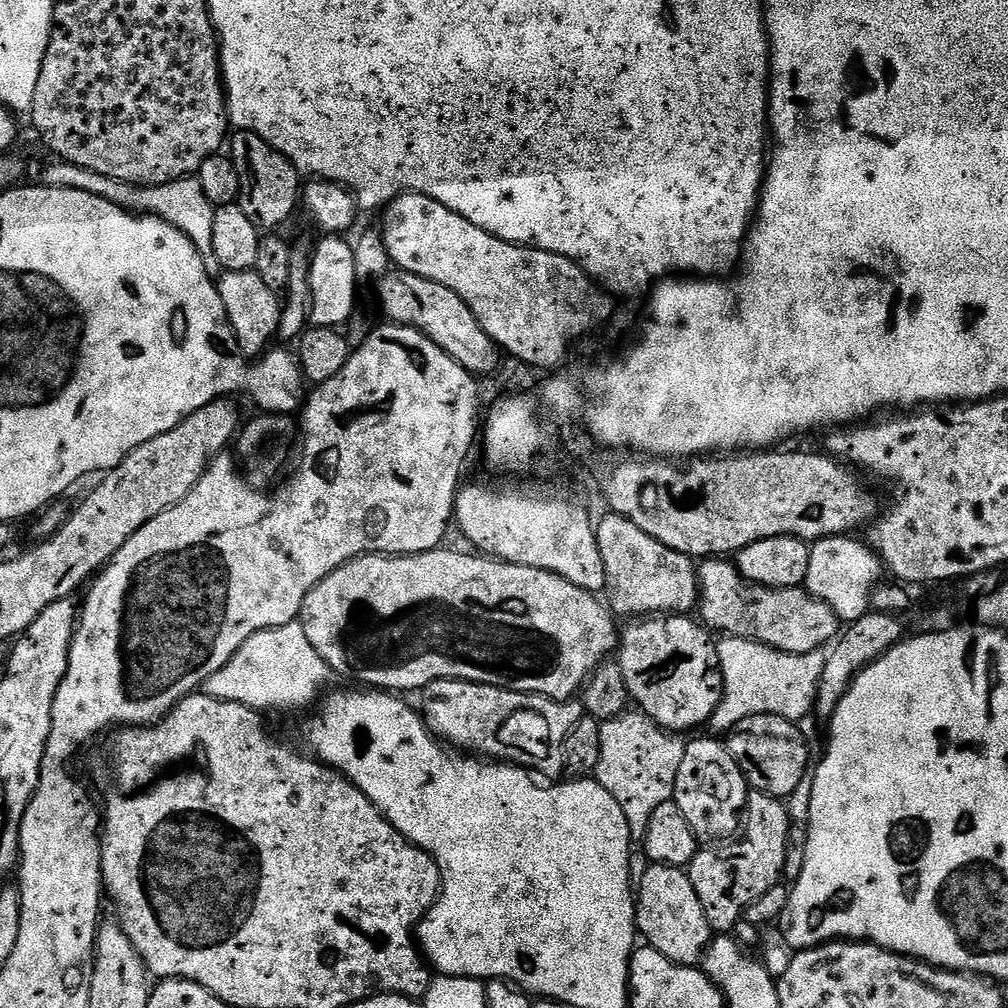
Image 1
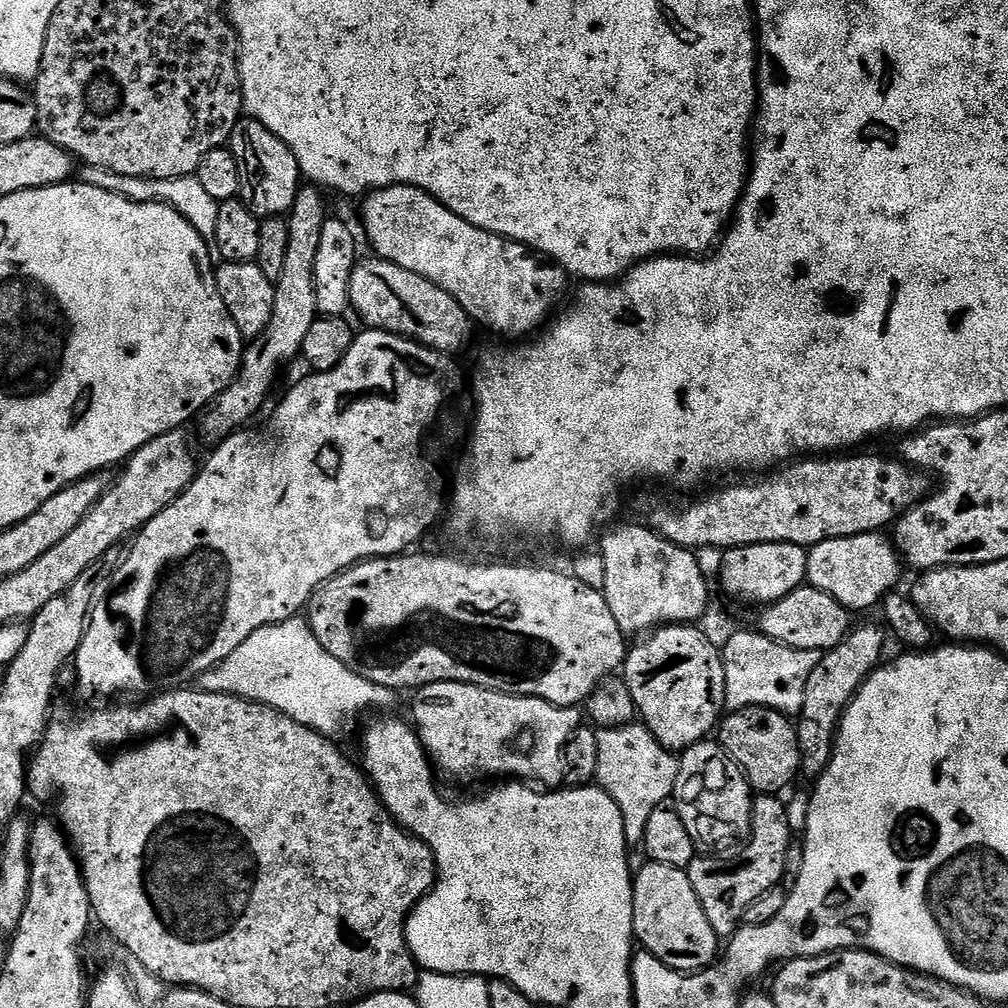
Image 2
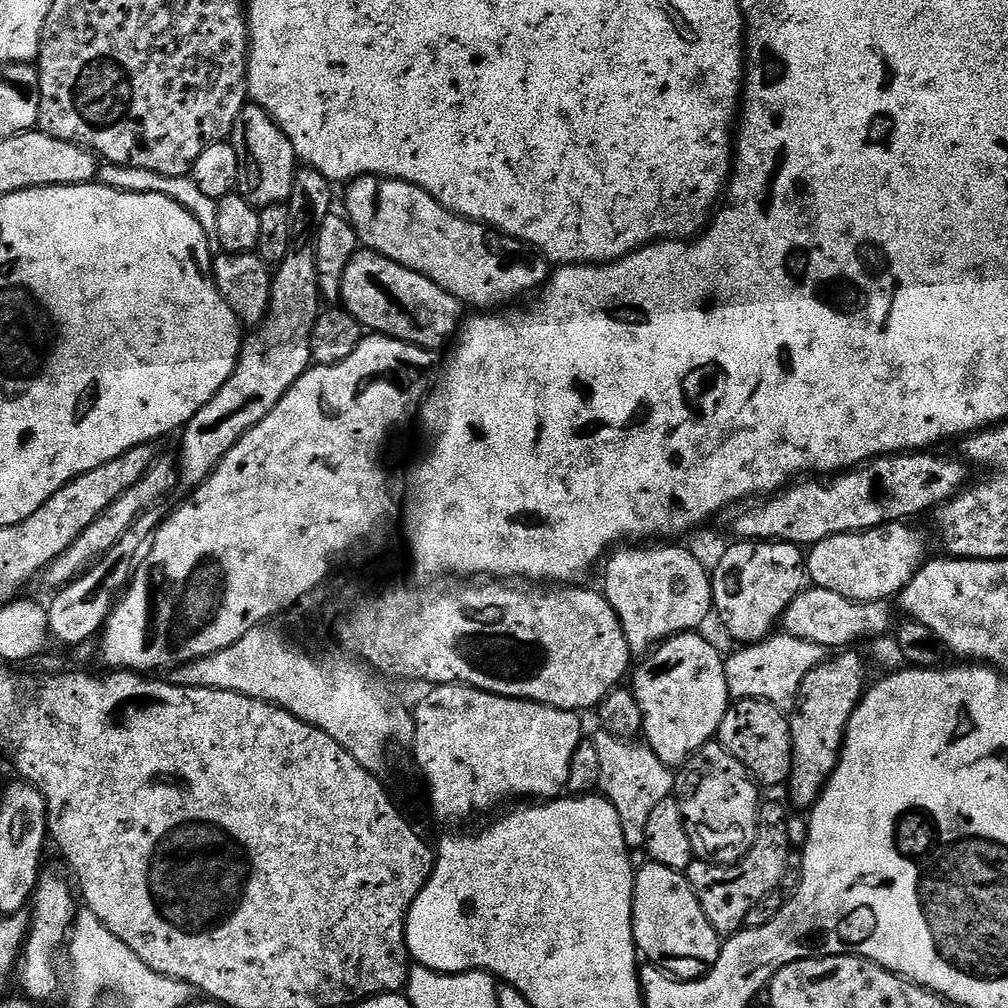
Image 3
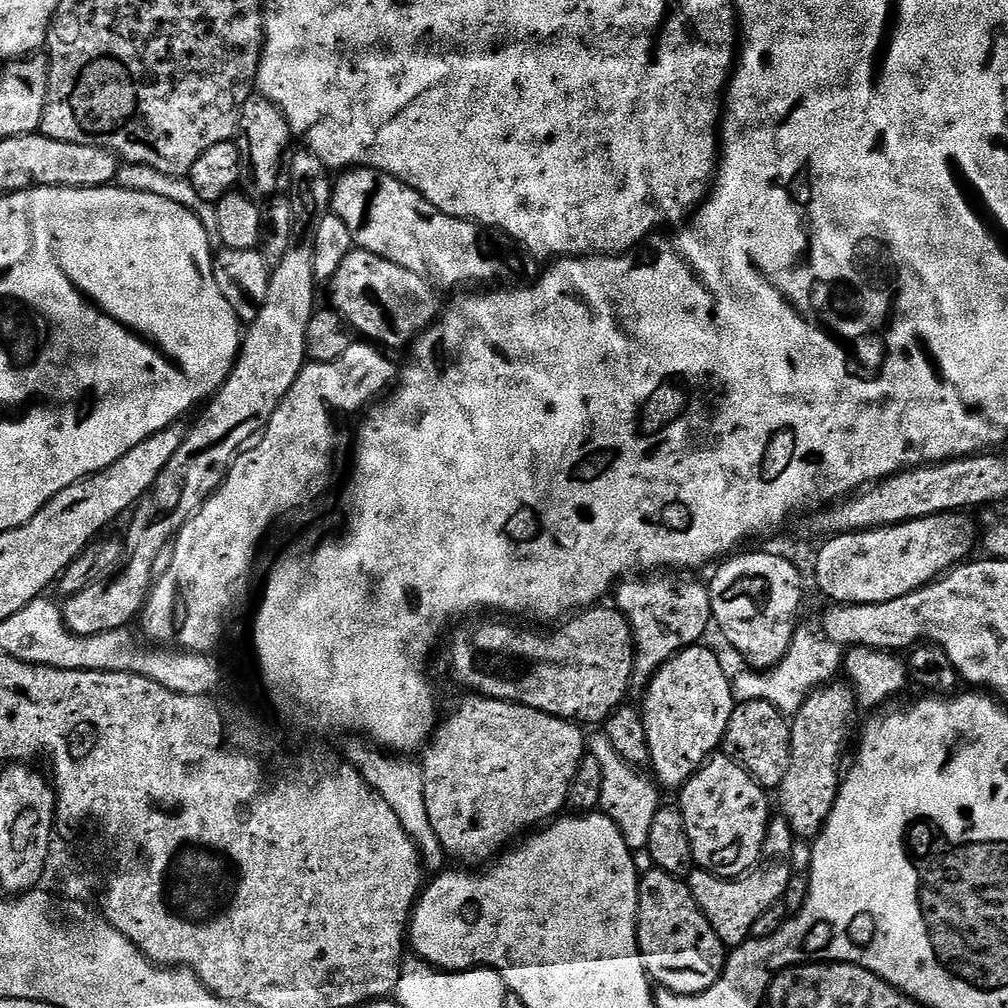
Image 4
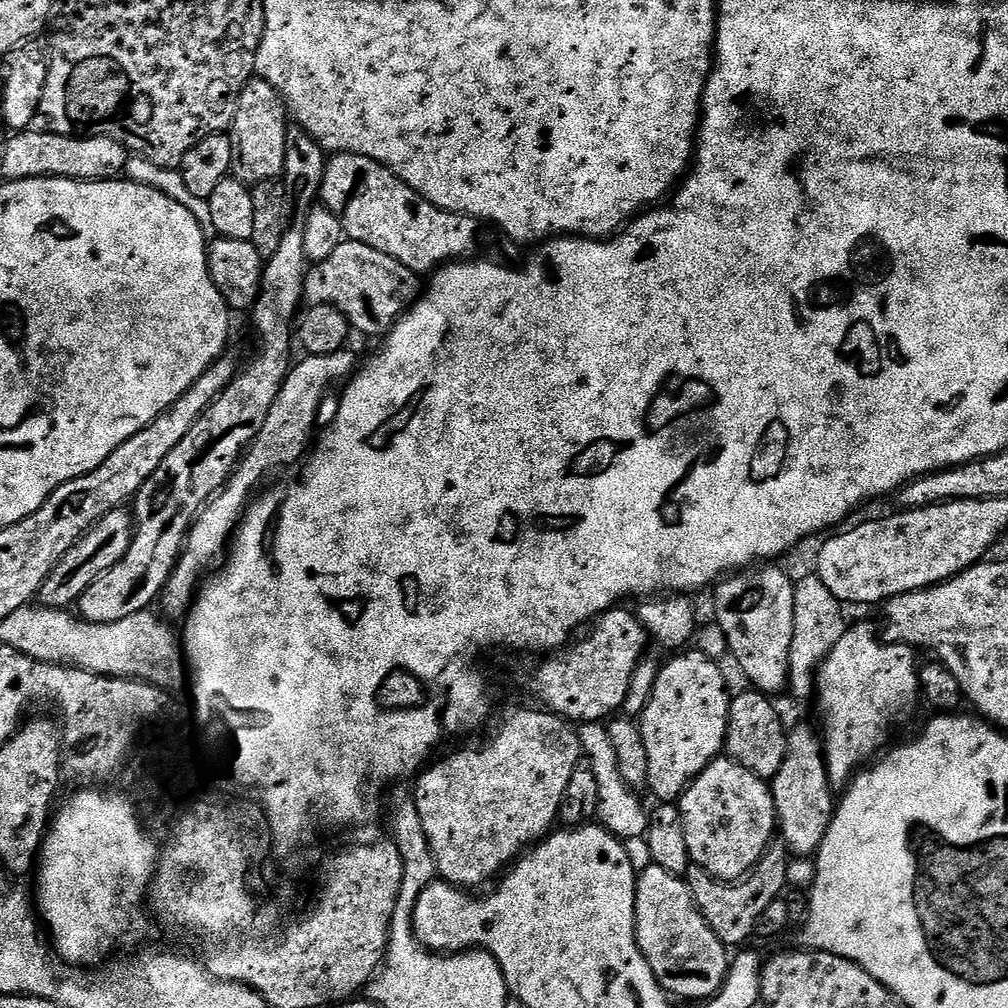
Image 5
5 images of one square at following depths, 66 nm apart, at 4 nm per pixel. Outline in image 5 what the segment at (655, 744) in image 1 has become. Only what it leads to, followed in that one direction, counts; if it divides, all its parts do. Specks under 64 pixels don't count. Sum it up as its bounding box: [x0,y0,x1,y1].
[578,722,649,842]

